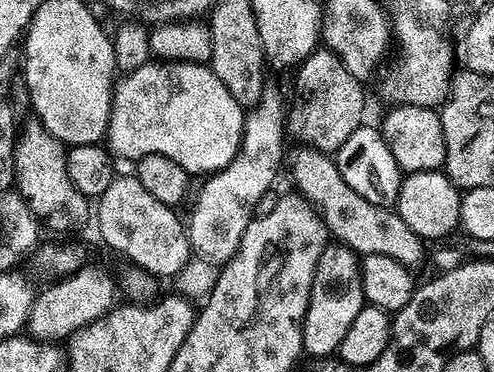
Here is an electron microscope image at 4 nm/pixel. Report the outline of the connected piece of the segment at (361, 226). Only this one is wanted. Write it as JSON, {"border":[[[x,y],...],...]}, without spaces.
{"border":[[[297,145],[288,152],[287,155],[287,175],[293,178],[296,194],[303,196],[312,207],[317,210],[321,220],[325,222],[325,227],[329,231],[330,236],[336,242],[343,244],[345,247],[351,248],[357,252],[358,256],[374,255],[375,253],[383,253],[387,257],[395,257],[395,261],[399,261],[404,267],[417,269],[421,262],[426,262],[427,251],[425,255],[426,244],[411,229],[403,217],[399,217],[396,210],[388,207],[380,207],[379,205],[371,205],[371,201],[359,197],[359,193],[355,193],[355,189],[351,189],[351,185],[347,185],[347,181],[343,181],[343,177],[339,173],[334,156],[332,154],[317,151],[314,147]]]}

